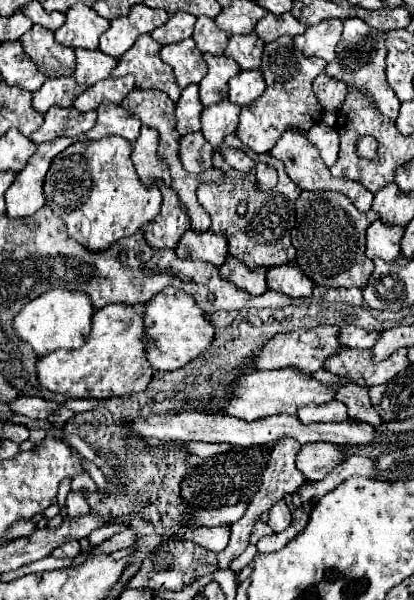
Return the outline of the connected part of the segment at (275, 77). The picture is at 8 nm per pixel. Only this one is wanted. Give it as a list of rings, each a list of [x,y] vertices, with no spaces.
[[[280,37],[272,43],[266,43],[260,67],[266,81],[266,91],[254,103],[242,107],[240,125],[236,131],[240,141],[256,153],[268,153],[286,129],[298,127],[302,131],[308,131],[316,123],[320,123],[322,107],[312,93],[312,81],[320,73],[324,73],[324,67],[326,63],[322,59],[302,57],[302,53],[294,47],[292,37]]]

